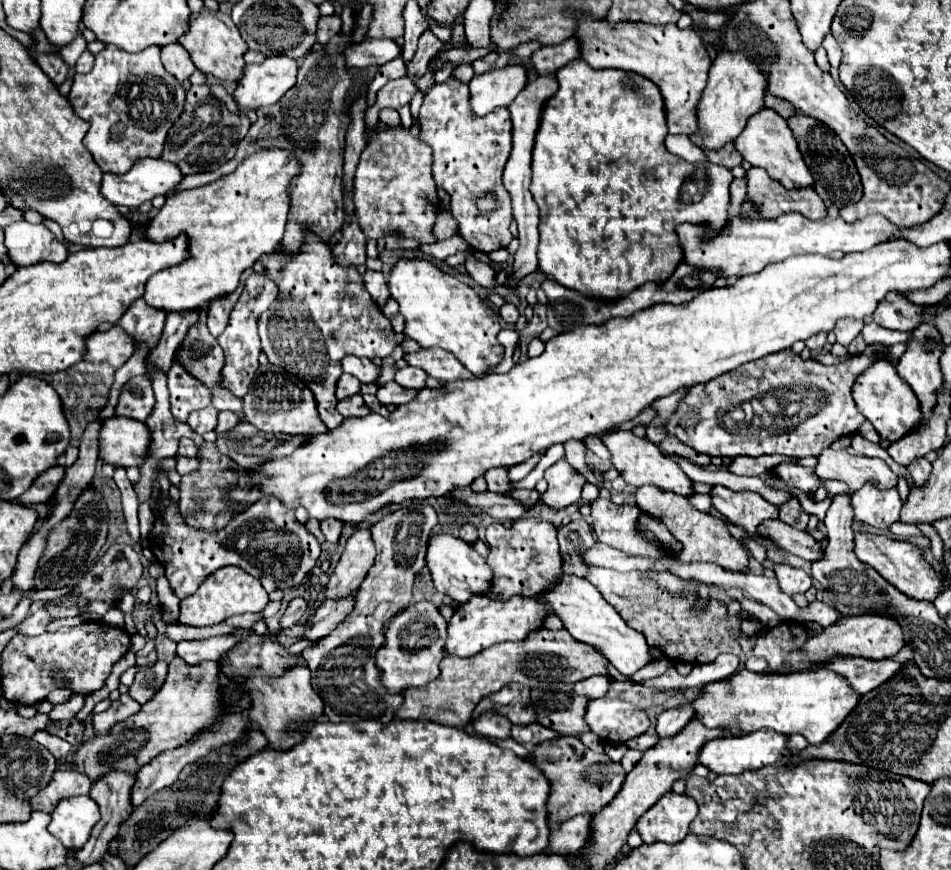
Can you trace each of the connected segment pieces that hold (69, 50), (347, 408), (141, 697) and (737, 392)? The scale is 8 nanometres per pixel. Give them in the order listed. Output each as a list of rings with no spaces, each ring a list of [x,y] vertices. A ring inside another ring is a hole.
[[[80,21],[78,36],[73,40],[73,42],[62,48],[59,52],[70,68],[74,68],[76,60],[78,60],[79,56],[87,48],[87,43],[82,37],[82,32],[85,28],[86,27],[84,26],[83,22]]]
[[[356,394],[352,398],[346,398],[346,400],[340,400],[336,410],[344,416],[344,418],[350,418],[350,416],[368,416],[370,414],[370,408],[364,404],[362,400],[362,394]]]
[[[156,662],[154,668],[150,668],[150,670],[140,670],[136,674],[134,684],[130,686],[130,696],[134,700],[138,700],[140,704],[148,702],[160,690],[160,686],[164,684],[166,672],[168,672],[166,662]]]
[[[870,344],[864,348],[864,352],[848,356],[844,362],[836,364],[836,366],[822,366],[814,360],[802,360],[800,354],[794,354],[790,348],[782,350],[778,354],[770,354],[768,358],[760,358],[756,362],[748,362],[728,374],[722,374],[720,378],[714,378],[706,384],[700,386],[692,386],[688,390],[688,394],[682,398],[680,406],[674,410],[674,414],[670,414],[668,422],[664,424],[668,436],[678,438],[682,444],[690,446],[696,452],[708,454],[708,456],[720,456],[720,458],[738,458],[738,456],[762,456],[762,454],[784,454],[784,456],[818,456],[824,448],[828,448],[836,438],[840,436],[852,436],[856,434],[856,430],[862,424],[862,416],[854,404],[852,398],[852,386],[856,382],[856,378],[870,368],[876,360],[886,360],[888,358],[888,346],[882,344]],[[778,388],[788,388],[790,394],[798,394],[798,412],[794,412],[794,418],[790,418],[790,428],[786,424],[786,428],[782,430],[782,434],[772,434],[770,440],[744,440],[742,436],[738,436],[738,432],[734,434],[734,428],[726,430],[726,426],[722,424],[722,418],[716,418],[716,410],[732,410],[734,406],[740,406],[744,402],[750,402],[752,398],[762,398],[764,394],[768,394],[770,390],[778,390]]]

